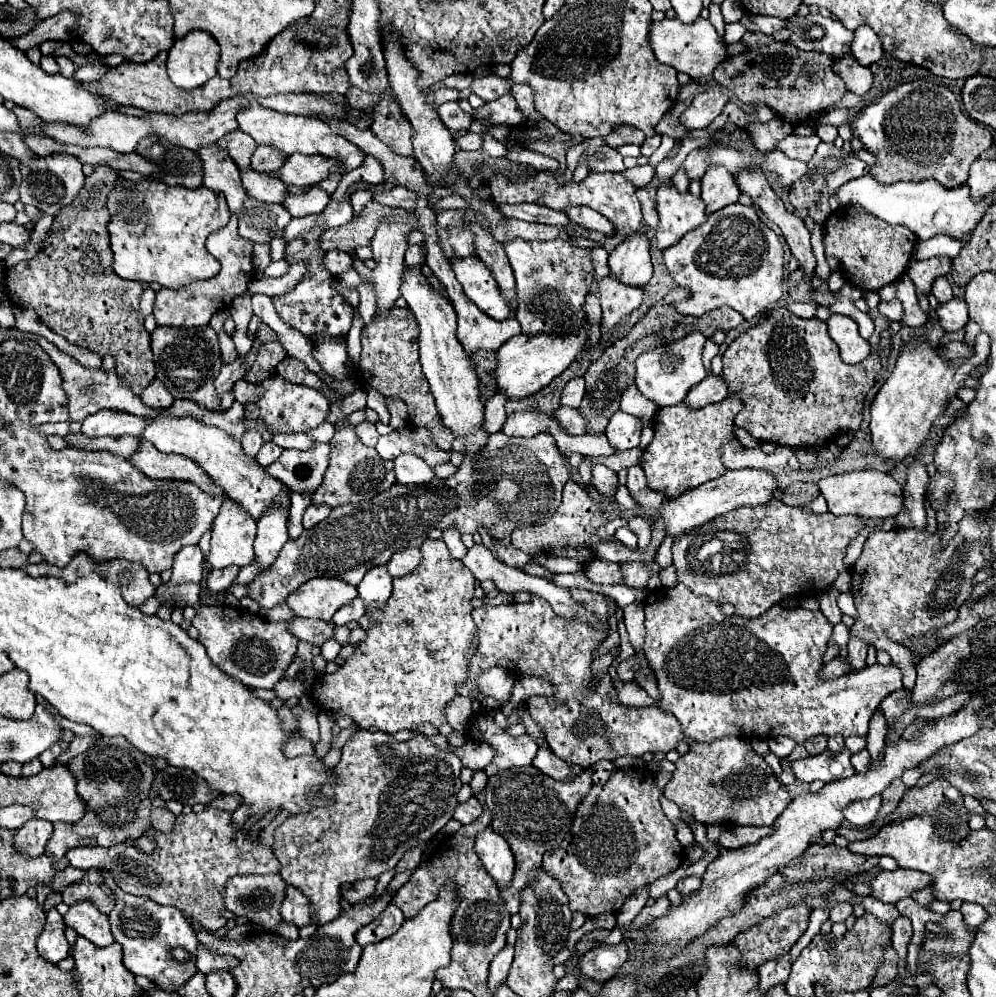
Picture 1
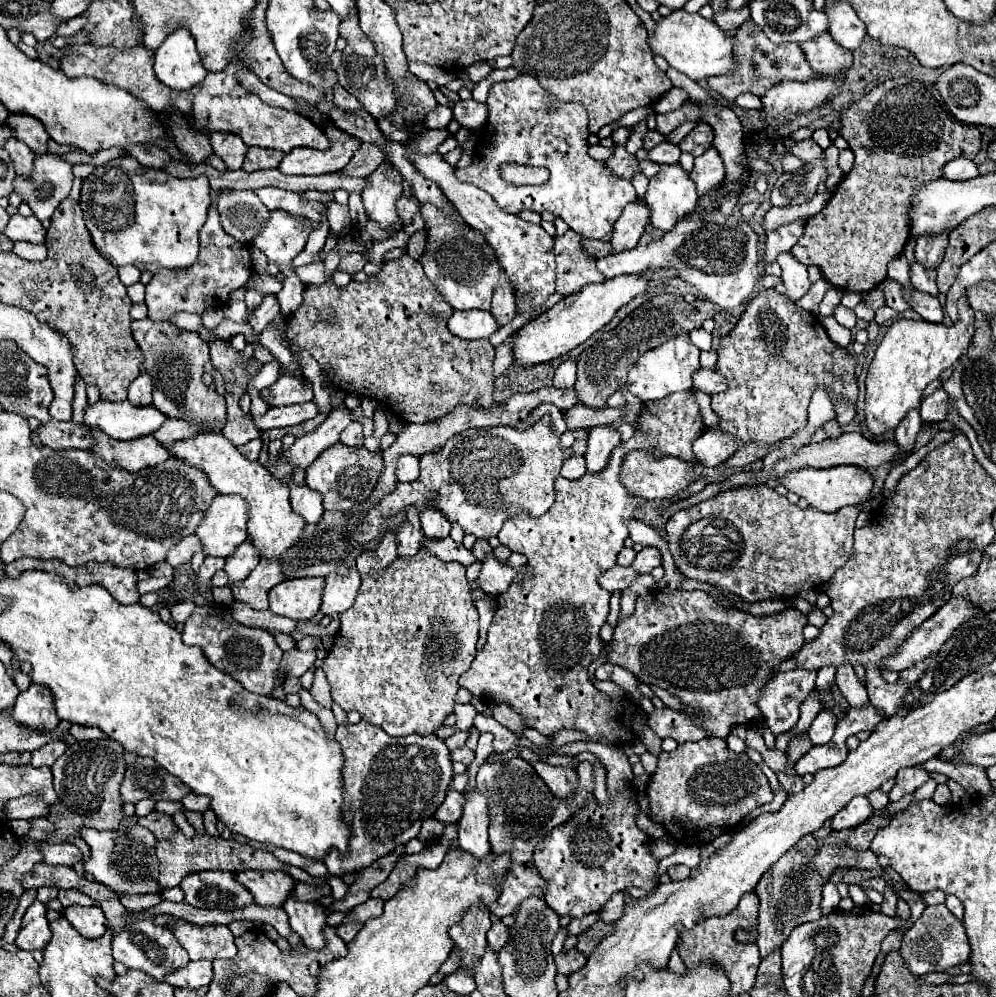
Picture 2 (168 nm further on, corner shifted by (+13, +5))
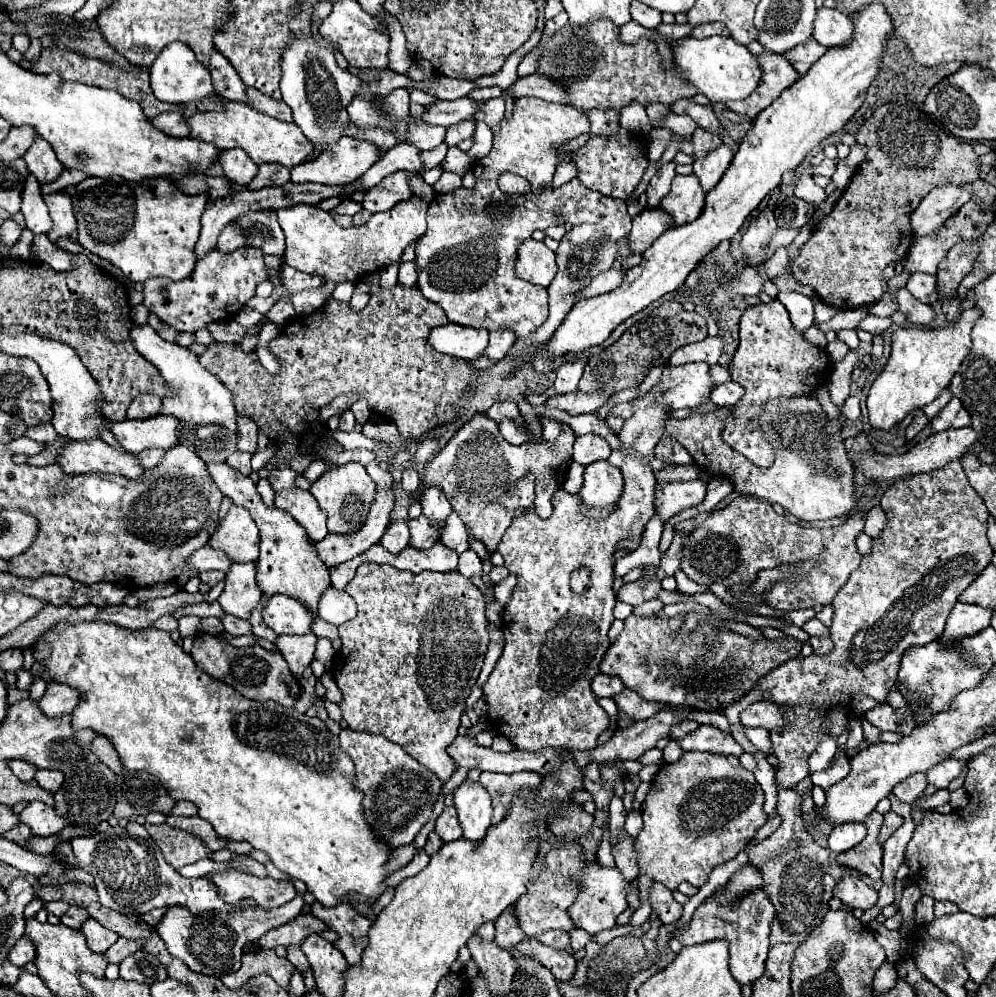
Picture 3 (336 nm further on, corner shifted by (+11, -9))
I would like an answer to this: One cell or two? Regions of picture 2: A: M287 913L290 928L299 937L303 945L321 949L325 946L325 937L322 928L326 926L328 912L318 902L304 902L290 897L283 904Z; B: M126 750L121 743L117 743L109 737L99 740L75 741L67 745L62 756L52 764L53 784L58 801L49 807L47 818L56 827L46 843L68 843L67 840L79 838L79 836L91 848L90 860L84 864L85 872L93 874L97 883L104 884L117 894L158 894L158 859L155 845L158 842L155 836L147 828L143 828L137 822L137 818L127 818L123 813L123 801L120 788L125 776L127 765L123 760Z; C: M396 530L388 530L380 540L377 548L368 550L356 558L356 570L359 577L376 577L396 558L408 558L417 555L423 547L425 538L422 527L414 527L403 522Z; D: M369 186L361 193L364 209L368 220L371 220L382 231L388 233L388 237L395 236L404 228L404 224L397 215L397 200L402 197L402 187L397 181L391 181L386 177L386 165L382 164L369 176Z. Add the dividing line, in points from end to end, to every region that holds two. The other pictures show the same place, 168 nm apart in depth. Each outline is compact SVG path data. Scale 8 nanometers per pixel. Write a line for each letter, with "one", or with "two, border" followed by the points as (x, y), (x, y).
A: one
B: two, border (136, 822), (130, 825), (120, 825), (110, 830), (84, 826), (80, 830), (81, 836)
C: two, border (396, 530), (396, 555), (398, 557)
D: one

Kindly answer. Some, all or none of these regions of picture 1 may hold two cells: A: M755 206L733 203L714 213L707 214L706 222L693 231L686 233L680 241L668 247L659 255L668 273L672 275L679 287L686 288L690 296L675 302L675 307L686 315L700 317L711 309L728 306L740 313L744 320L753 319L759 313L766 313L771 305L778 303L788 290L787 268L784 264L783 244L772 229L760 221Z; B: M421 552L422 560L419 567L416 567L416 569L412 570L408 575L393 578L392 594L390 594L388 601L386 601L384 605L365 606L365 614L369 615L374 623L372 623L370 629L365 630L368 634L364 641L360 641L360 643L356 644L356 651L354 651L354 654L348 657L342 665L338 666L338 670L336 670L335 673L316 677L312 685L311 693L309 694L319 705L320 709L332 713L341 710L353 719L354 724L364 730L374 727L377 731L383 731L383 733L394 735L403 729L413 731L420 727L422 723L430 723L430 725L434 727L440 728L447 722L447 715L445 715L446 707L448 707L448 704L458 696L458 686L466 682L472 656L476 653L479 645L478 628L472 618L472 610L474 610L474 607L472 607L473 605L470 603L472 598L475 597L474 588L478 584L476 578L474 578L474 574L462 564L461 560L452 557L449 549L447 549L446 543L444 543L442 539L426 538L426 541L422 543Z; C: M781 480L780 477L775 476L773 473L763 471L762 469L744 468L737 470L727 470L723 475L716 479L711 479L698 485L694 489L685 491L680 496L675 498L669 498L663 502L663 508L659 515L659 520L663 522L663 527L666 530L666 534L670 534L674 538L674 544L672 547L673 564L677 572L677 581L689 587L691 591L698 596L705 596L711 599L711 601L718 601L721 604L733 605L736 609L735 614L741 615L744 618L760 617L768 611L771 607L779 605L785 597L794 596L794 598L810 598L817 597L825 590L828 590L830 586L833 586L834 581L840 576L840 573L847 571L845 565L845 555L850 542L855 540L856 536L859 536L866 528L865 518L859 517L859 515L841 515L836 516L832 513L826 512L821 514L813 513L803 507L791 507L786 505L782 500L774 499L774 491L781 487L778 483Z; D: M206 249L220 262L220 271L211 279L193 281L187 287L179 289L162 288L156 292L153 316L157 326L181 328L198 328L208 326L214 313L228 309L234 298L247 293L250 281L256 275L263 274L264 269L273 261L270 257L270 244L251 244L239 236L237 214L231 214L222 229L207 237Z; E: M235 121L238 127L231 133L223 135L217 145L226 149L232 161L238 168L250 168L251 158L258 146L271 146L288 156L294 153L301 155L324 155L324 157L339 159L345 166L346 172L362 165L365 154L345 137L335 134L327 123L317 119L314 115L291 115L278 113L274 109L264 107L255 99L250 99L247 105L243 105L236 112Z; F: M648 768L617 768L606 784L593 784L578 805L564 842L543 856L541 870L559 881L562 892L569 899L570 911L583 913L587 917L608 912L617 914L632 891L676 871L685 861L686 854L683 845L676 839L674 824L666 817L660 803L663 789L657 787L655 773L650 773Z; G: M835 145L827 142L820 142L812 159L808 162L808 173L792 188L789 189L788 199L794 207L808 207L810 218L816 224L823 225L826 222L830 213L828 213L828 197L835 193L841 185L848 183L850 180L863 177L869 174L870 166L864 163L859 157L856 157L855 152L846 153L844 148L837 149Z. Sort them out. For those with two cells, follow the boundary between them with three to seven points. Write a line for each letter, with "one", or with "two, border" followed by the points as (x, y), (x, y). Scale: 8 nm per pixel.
A: one
B: one
C: two, border (773, 498), (761, 505), (737, 506), (673, 537)
D: two, border (253, 244), (252, 264), (256, 274)
E: two, border (237, 128), (246, 132), (259, 145)
F: one
G: one

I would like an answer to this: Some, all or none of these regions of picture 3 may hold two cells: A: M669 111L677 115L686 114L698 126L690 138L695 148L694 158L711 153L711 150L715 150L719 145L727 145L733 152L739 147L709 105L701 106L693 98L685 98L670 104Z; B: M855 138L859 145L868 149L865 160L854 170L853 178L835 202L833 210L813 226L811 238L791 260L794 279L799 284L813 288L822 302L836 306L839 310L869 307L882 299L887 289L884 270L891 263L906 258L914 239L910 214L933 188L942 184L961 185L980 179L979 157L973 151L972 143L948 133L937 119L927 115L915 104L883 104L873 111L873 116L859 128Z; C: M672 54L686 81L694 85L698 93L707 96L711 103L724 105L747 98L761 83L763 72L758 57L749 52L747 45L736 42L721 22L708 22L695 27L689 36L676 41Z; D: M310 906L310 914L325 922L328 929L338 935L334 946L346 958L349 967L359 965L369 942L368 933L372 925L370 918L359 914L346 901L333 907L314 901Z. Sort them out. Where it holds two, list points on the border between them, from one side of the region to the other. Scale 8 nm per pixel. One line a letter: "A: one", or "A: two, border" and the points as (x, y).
A: two, border (698, 127), (716, 132), (721, 138), (722, 144)
B: one
C: two, border (689, 35), (695, 38), (716, 34), (729, 35)
D: one

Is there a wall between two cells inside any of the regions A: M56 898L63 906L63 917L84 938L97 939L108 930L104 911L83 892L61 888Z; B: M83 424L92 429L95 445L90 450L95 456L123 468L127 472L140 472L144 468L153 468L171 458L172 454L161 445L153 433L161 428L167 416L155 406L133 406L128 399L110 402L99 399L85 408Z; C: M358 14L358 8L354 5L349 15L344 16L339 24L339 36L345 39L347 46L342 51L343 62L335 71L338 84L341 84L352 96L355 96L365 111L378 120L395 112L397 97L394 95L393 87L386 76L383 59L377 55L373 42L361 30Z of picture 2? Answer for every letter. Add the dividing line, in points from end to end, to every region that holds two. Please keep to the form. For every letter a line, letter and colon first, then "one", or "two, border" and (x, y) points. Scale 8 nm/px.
A: two, border (96, 904), (88, 906), (73, 904), (63, 907)
B: two, border (92, 429), (97, 428), (114, 439), (123, 440), (148, 433), (152, 435)
C: one

